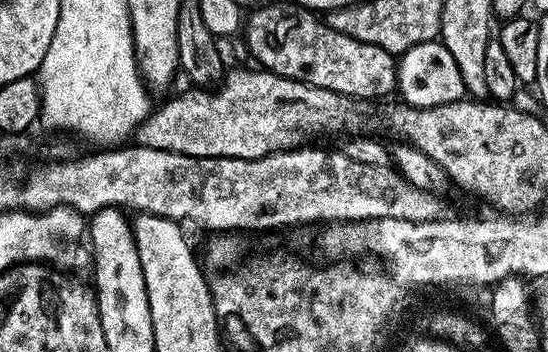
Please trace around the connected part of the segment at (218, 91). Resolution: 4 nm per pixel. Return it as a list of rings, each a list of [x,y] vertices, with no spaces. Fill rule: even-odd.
[[[258,69],[262,71],[230,71],[223,74],[220,82],[213,89],[189,89],[182,91],[175,99],[170,99],[167,103],[162,103],[151,110],[147,119],[140,124],[133,133],[132,139],[137,146],[148,149],[164,149],[172,153],[184,153],[188,157],[204,157],[205,159],[259,159],[265,155],[271,155],[277,151],[293,151],[303,145],[309,144],[317,135],[338,135],[341,131],[346,131],[354,122],[358,115],[354,112],[355,100],[348,95],[338,95],[334,91],[329,91],[323,87],[313,87],[311,83],[302,83],[298,79],[286,79],[281,73],[270,72],[270,69]]]

